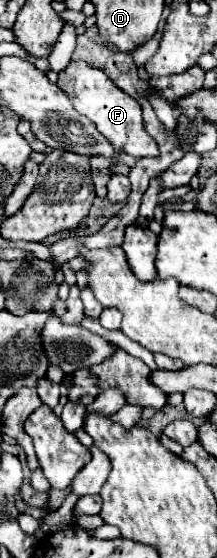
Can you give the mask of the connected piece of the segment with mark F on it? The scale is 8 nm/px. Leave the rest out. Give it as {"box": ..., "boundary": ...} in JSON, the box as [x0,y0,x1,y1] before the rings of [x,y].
{"box":[57,63,159,159],"boundary":[[[69,63],[69,67],[59,73],[57,85],[71,99],[73,107],[79,113],[83,113],[85,117],[89,117],[95,123],[97,131],[101,135],[105,135],[105,139],[109,139],[109,143],[113,145],[117,155],[125,153],[135,159],[159,155],[155,139],[143,127],[139,103],[133,97],[125,95],[119,87],[115,87],[113,81],[101,69],[91,67],[87,63]]]}

